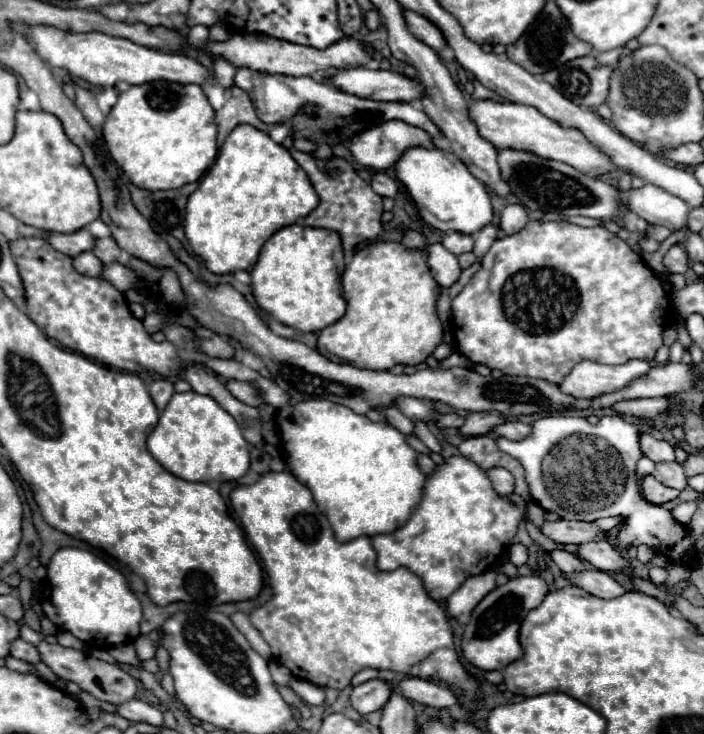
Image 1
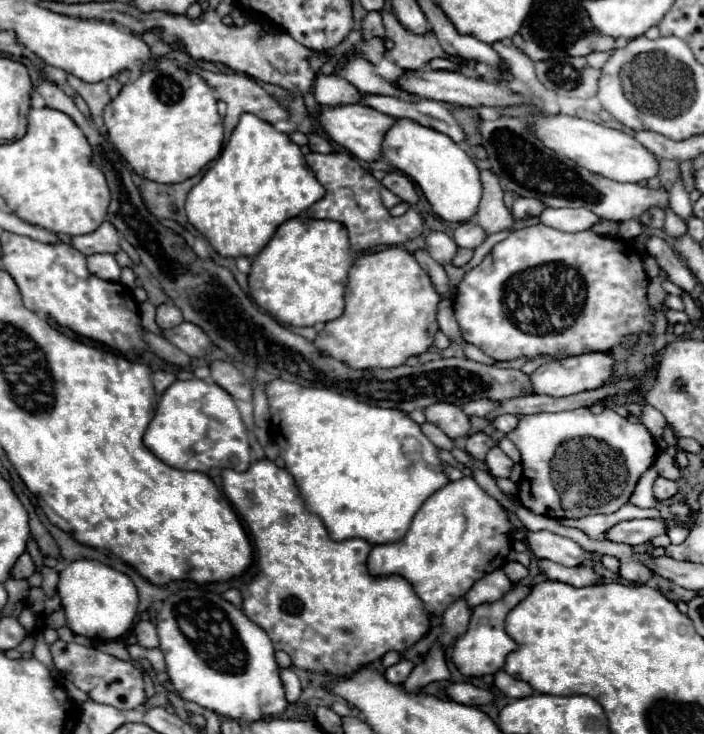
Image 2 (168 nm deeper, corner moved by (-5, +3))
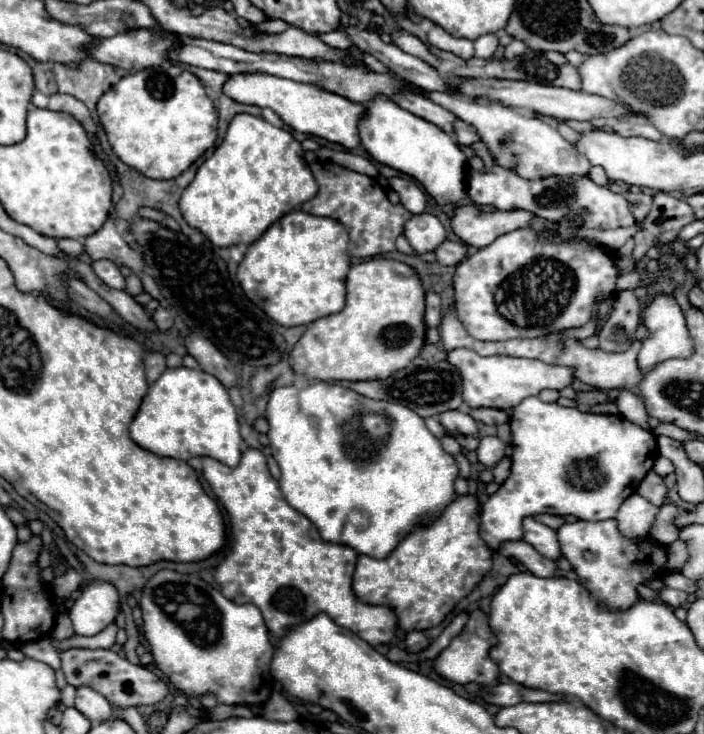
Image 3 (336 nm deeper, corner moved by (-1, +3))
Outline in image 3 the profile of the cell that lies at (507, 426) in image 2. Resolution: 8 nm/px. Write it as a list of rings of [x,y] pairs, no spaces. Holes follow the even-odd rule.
[[[469,408],[469,416],[473,416],[473,420],[479,420],[483,424],[493,424],[493,426],[509,420],[509,414],[497,408]]]

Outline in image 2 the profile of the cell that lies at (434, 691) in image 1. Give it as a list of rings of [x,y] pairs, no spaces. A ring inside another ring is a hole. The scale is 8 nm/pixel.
[[[453,682],[445,688],[445,694],[447,694],[447,698],[451,698],[453,702],[459,702],[459,704],[483,706],[493,700],[493,694],[489,690],[481,690],[469,682]]]

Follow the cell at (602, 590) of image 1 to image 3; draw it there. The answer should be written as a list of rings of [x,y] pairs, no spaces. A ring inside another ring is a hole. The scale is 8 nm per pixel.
[[[511,540],[511,542],[505,542],[501,544],[501,548],[497,550],[499,554],[507,556],[507,558],[515,558],[519,560],[529,572],[533,572],[535,576],[555,576],[555,562],[541,556],[531,544],[527,544],[525,540]]]

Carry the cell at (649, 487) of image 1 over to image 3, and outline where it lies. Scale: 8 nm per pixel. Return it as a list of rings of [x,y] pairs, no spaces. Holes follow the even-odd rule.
[[[653,470],[647,472],[647,476],[643,478],[643,482],[637,488],[637,494],[641,494],[643,498],[647,498],[651,504],[661,506],[665,502],[667,496],[667,486],[663,482],[661,476],[657,476]]]

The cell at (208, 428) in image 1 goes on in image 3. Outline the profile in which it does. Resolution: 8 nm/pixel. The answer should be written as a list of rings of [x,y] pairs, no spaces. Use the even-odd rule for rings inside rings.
[[[167,368],[147,390],[145,398],[141,400],[141,406],[137,414],[133,416],[133,422],[129,426],[131,438],[145,450],[157,454],[157,456],[169,456],[177,460],[189,460],[193,456],[211,456],[227,466],[237,466],[241,458],[241,434],[239,434],[239,418],[237,410],[229,400],[227,388],[207,372],[199,368]]]

